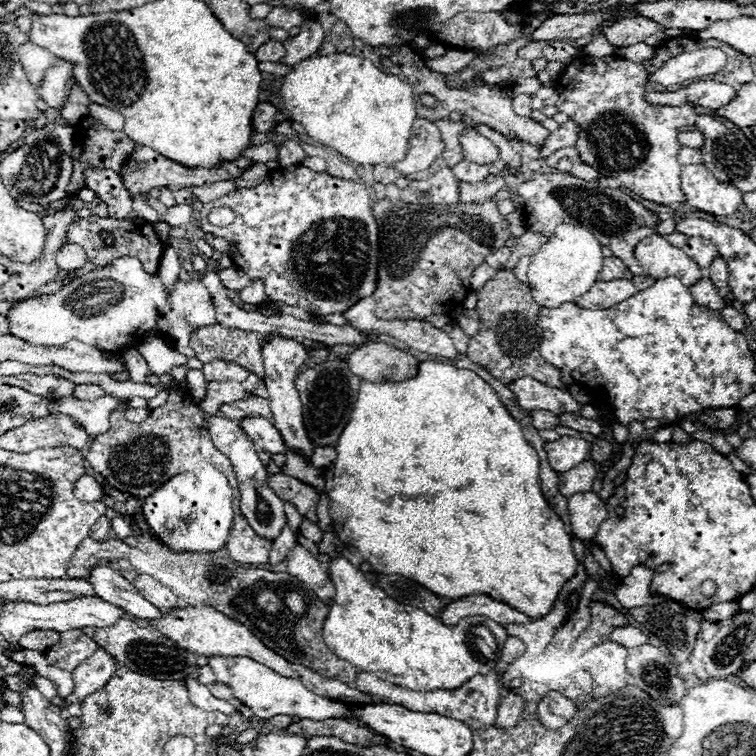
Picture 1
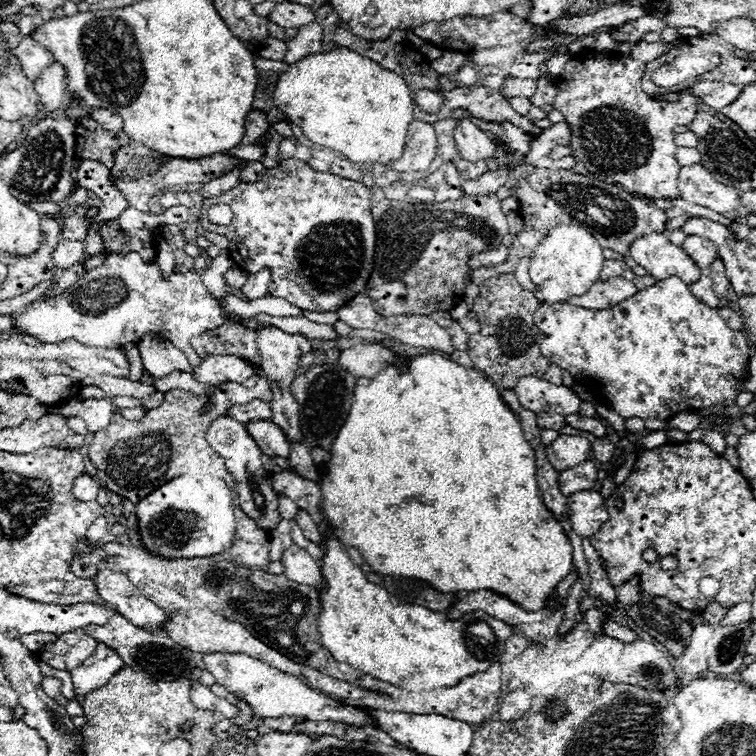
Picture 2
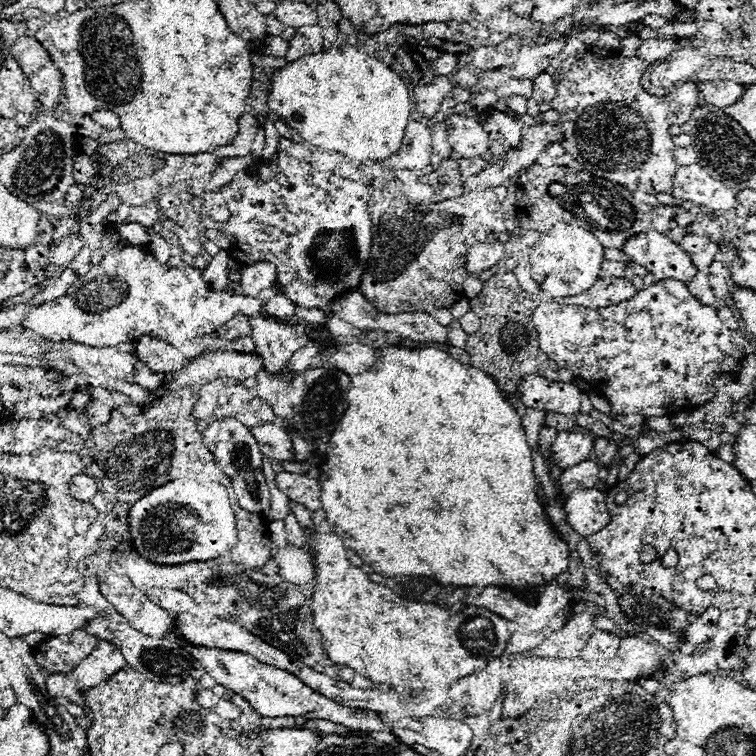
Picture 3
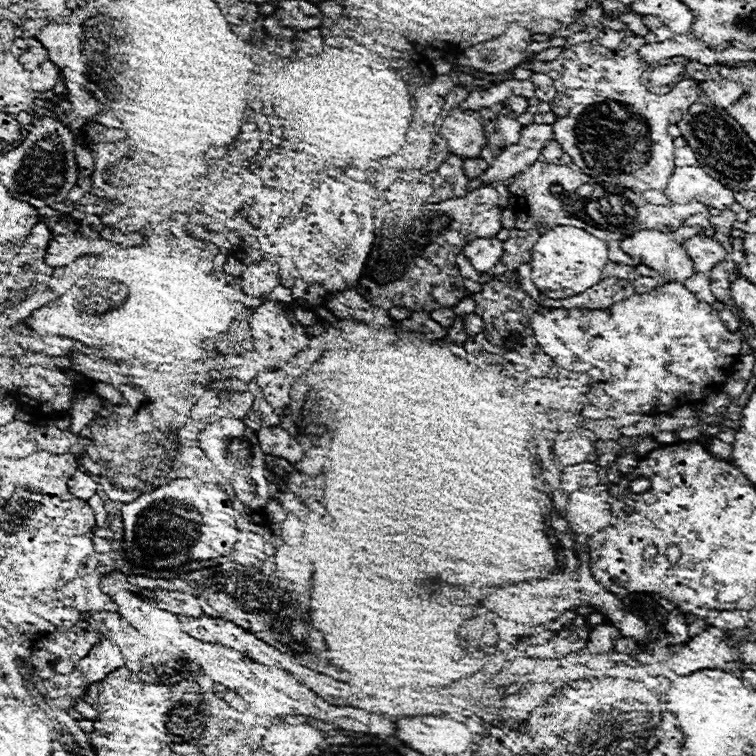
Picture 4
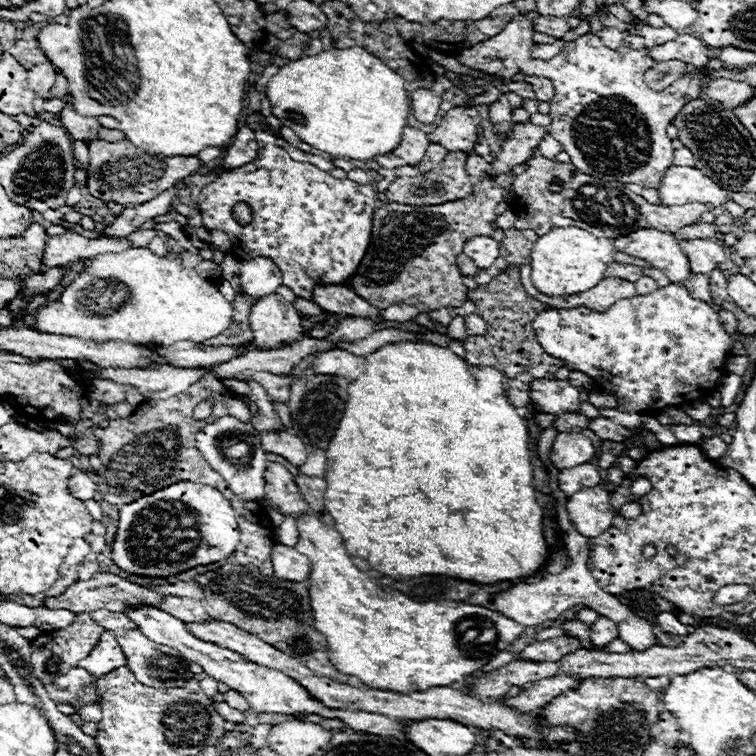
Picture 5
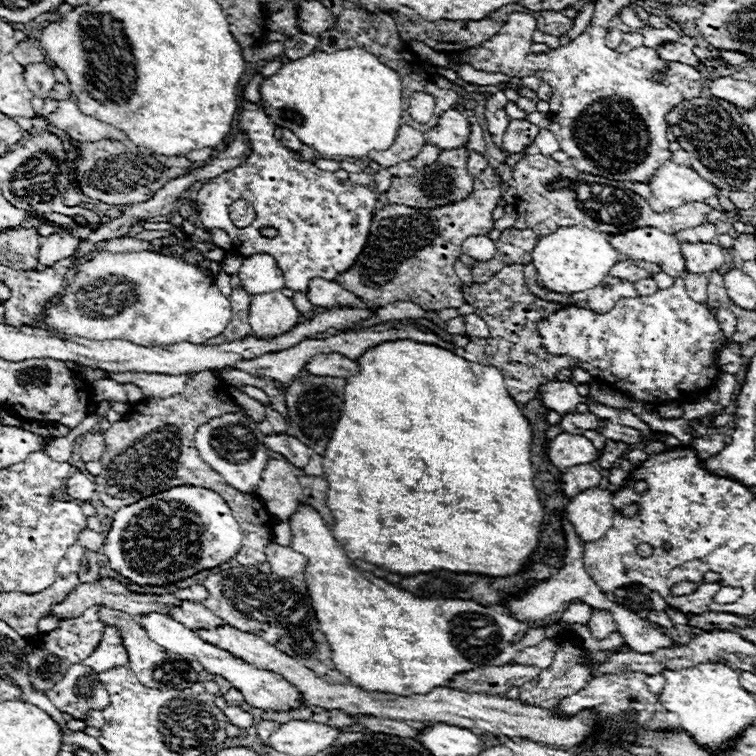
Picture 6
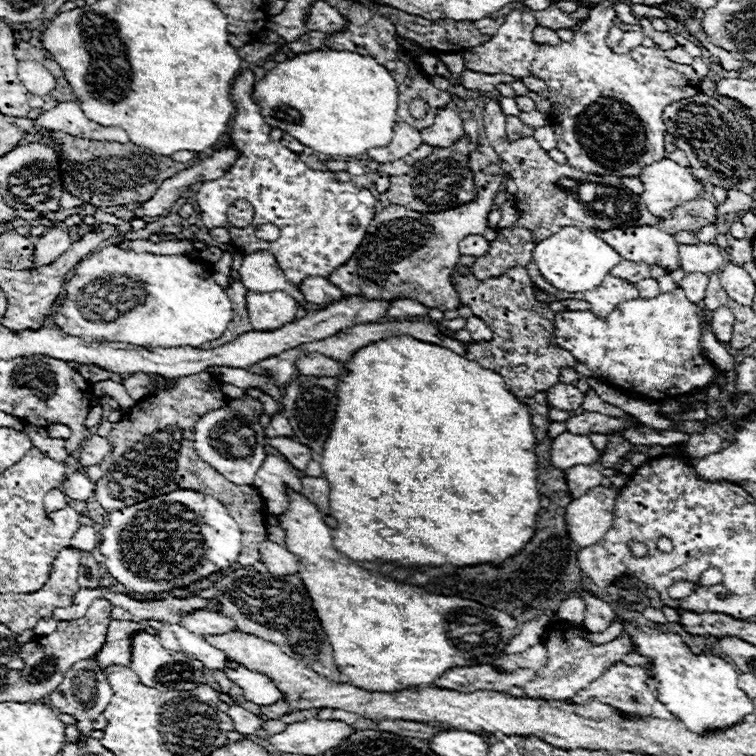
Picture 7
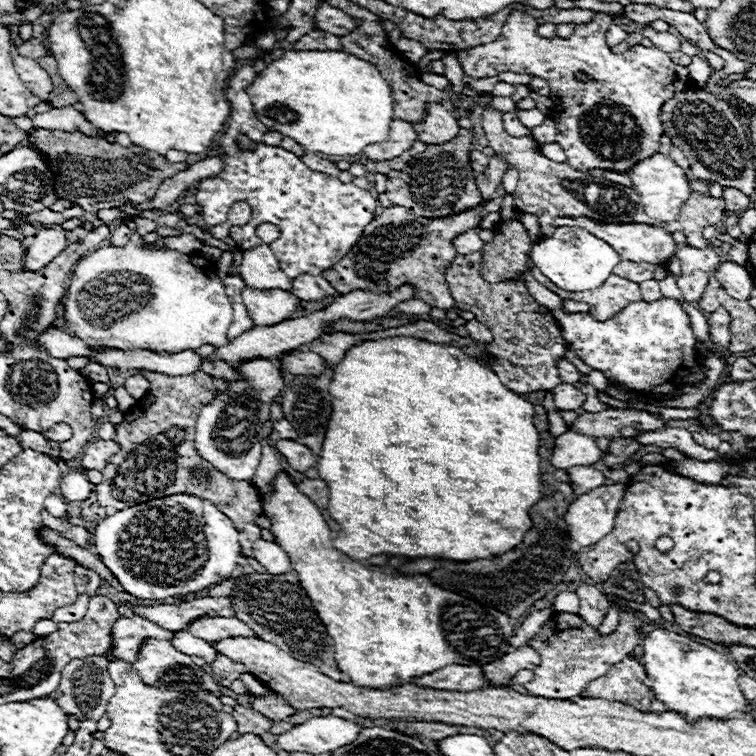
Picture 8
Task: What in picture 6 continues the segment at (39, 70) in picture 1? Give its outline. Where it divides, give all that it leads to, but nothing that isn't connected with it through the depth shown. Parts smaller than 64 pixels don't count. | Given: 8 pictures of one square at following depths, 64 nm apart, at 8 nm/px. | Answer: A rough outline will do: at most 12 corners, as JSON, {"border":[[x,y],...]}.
{"border":[[18,42],[14,58],[22,66],[44,62],[44,52],[34,42]]}

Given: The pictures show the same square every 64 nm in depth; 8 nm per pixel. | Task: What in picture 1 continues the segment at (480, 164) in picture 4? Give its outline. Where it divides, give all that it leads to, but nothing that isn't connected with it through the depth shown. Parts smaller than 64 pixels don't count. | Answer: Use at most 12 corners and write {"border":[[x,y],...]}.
{"border":[[462,160],[454,166],[456,178],[480,182],[488,166]]}

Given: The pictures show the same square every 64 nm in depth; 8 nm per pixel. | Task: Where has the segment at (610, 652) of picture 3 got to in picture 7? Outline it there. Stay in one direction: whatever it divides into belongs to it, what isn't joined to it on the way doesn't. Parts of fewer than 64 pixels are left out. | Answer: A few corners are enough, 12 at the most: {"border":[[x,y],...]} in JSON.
{"border":[[582,592],[584,628],[602,632],[614,610],[598,594]]}

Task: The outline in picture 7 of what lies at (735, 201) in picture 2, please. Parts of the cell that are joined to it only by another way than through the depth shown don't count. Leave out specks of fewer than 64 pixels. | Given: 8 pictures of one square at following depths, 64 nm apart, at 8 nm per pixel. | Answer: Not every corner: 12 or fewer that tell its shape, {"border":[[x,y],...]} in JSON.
{"border":[[670,158],[644,166],[640,198],[656,218],[702,194]]}

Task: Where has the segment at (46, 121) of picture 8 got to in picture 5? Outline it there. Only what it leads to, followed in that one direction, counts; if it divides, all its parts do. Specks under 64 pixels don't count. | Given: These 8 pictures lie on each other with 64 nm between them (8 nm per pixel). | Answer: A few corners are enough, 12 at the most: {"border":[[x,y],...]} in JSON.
{"border":[[70,102],[58,114],[72,140],[98,138],[98,120],[80,116]]}

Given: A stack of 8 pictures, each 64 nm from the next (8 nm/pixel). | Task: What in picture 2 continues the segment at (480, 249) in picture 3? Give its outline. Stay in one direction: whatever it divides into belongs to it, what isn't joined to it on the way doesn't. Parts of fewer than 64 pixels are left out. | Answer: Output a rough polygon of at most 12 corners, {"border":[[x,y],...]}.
{"border":[[508,250],[478,252],[470,258],[470,274],[482,266],[496,266],[504,262]]}

